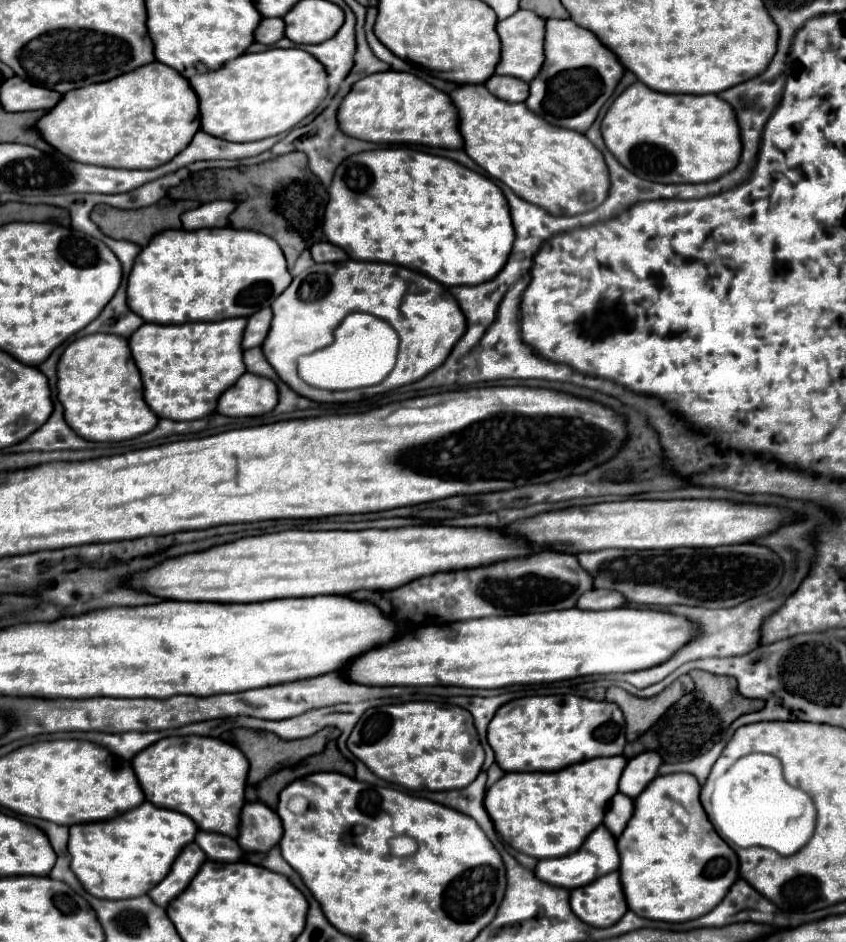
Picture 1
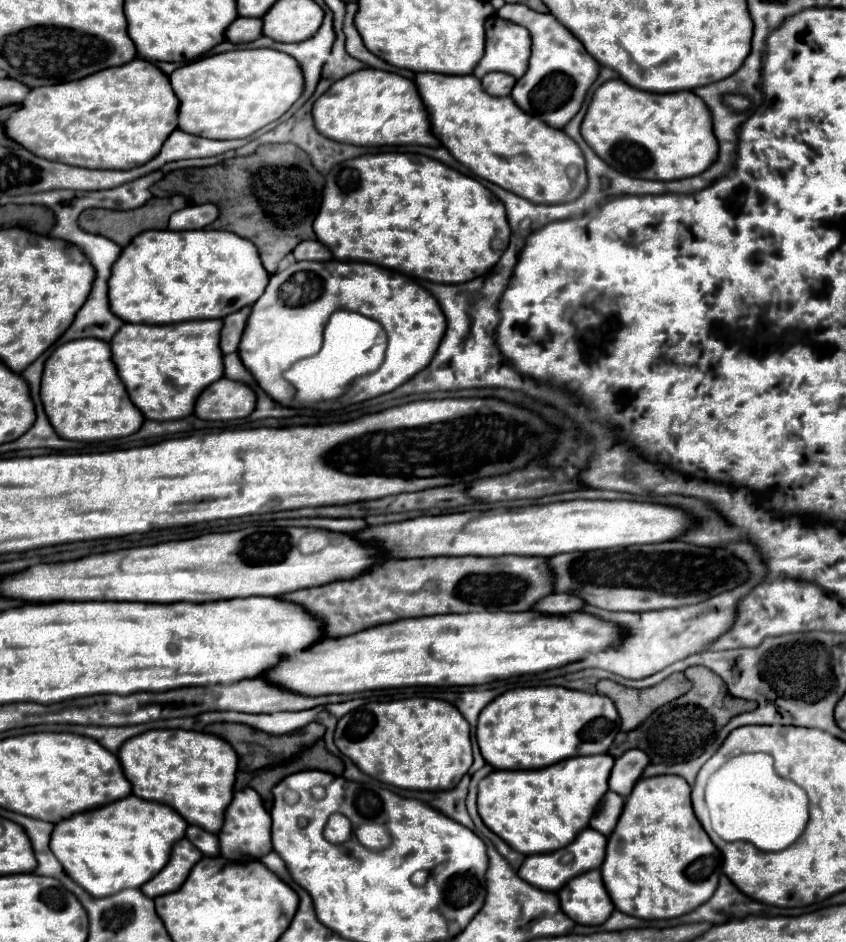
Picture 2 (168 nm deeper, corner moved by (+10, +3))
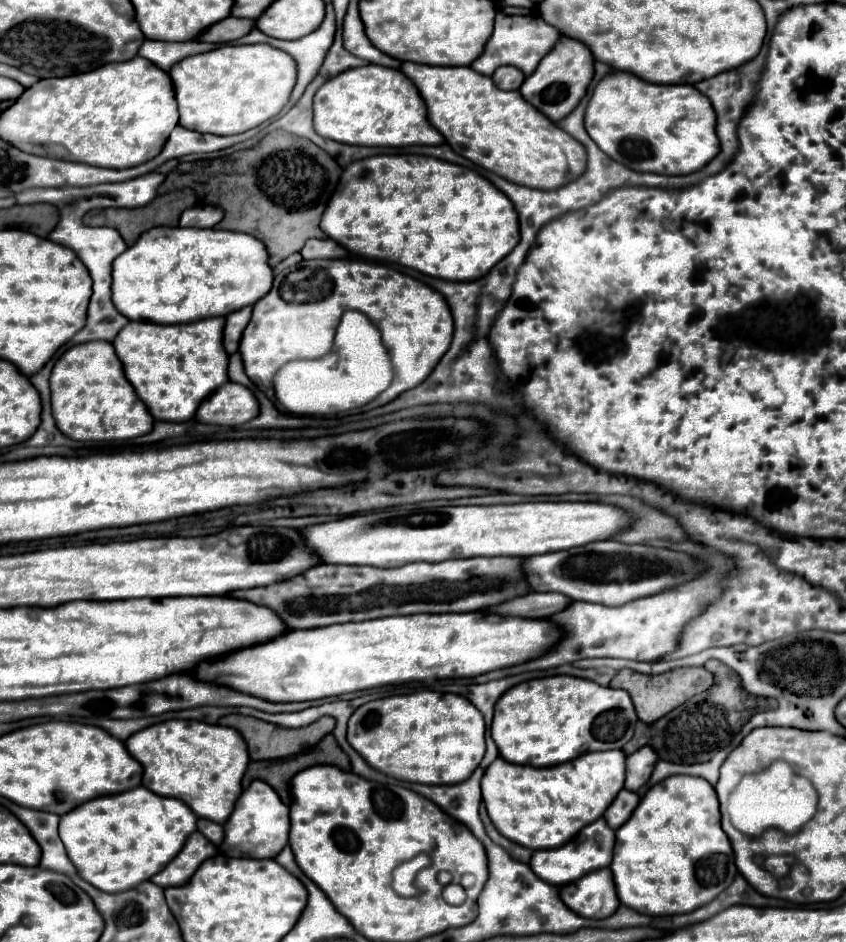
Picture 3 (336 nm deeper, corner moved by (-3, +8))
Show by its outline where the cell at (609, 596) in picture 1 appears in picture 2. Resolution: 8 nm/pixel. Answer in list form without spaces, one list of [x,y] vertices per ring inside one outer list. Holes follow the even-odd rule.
[[[554,592],[552,596],[546,596],[544,600],[540,600],[540,604],[536,604],[536,608],[532,610],[538,610],[542,614],[570,614],[570,612],[578,612],[584,606],[586,602],[576,594]]]

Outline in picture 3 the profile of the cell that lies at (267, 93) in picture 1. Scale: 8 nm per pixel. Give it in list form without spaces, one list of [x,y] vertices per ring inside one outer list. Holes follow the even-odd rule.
[[[225,45],[185,57],[169,69],[179,105],[179,125],[227,136],[243,133],[275,117],[293,89],[293,59],[271,45]]]

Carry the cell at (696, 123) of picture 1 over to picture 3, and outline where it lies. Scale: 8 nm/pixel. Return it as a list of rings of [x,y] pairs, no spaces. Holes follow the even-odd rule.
[[[609,71],[593,89],[585,111],[585,129],[589,137],[617,163],[641,171],[663,175],[687,175],[707,165],[719,151],[715,135],[715,111],[695,87],[691,85],[655,85],[647,83],[633,73]]]

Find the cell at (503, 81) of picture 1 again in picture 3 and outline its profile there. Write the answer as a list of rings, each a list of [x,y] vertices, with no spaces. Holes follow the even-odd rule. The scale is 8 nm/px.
[[[499,67],[493,73],[493,83],[497,83],[501,89],[519,89],[523,79],[525,75],[517,67]]]

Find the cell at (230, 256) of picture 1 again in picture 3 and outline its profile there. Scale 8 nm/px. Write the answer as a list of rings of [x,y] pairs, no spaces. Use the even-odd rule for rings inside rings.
[[[153,227],[149,231],[145,231],[135,245],[131,245],[127,251],[123,251],[115,263],[113,263],[113,283],[111,283],[111,291],[113,291],[113,303],[115,307],[131,321],[153,321],[153,323],[161,323],[161,325],[175,325],[175,323],[193,323],[193,321],[201,321],[201,319],[209,319],[209,317],[225,317],[241,307],[253,305],[255,301],[259,301],[265,293],[271,291],[273,285],[273,271],[267,263],[269,255],[265,251],[265,245],[259,239],[253,239],[251,235],[245,233],[235,233],[235,231],[221,231],[221,229],[183,229],[183,227]]]

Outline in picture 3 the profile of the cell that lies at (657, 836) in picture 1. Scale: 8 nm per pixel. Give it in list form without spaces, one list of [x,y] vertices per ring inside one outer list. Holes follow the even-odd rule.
[[[677,775],[651,787],[637,805],[637,811],[633,811],[629,823],[621,825],[615,835],[615,855],[609,869],[613,873],[617,897],[625,907],[641,911],[643,915],[689,913],[711,903],[737,875],[731,843],[721,829],[717,793],[701,777]]]

